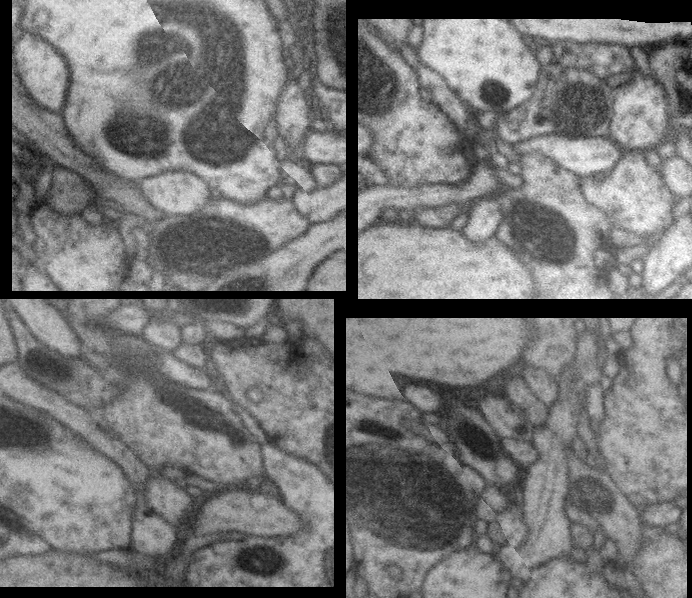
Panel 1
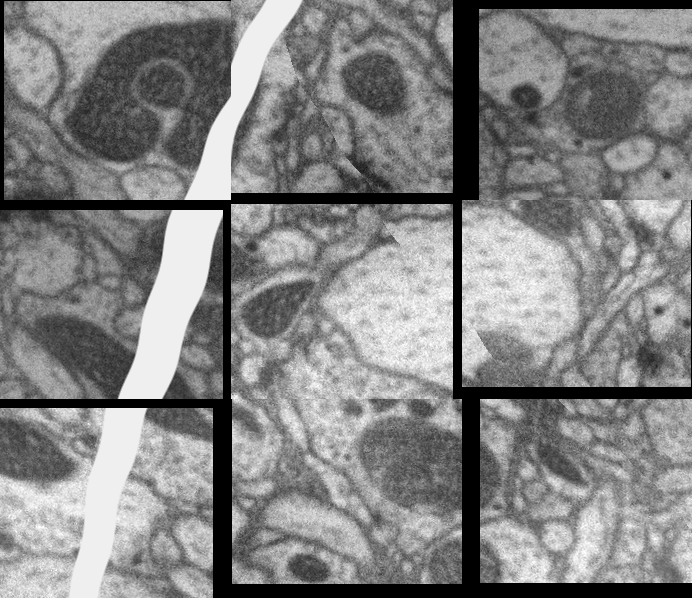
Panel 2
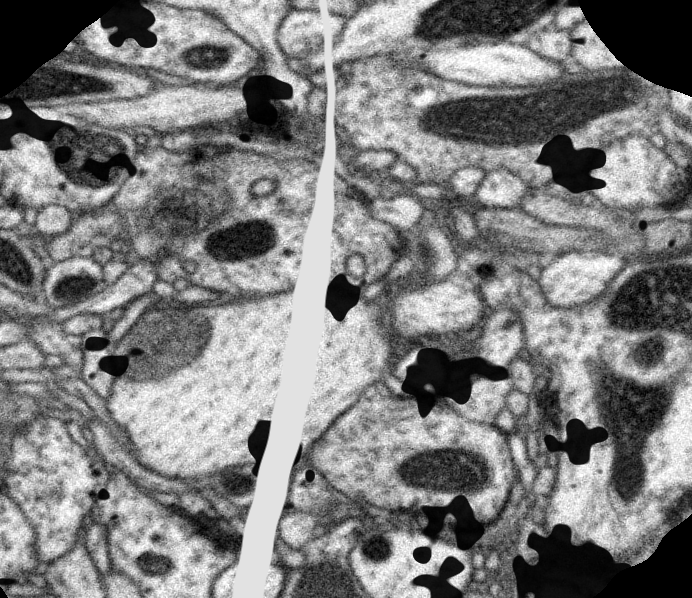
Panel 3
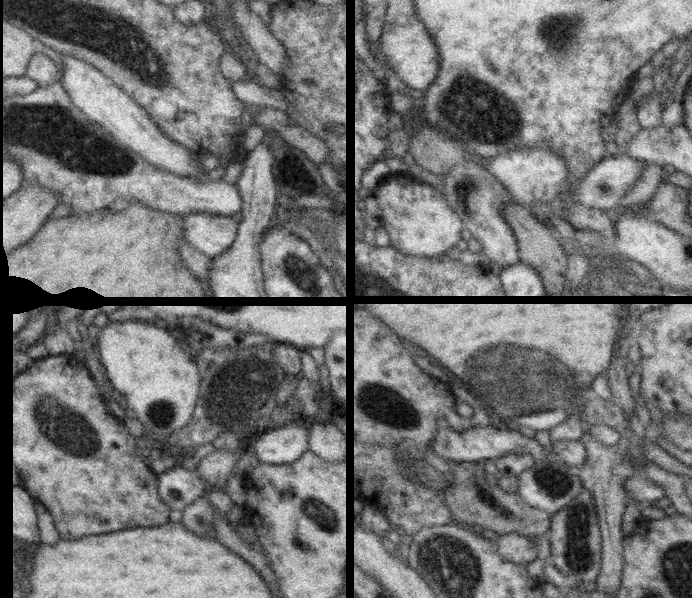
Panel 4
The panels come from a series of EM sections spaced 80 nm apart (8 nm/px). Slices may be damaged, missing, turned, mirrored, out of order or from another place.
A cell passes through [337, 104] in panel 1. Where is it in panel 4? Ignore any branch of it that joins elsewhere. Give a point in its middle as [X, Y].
[664, 146]

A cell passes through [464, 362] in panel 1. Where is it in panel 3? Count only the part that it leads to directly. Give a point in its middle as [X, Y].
[197, 390]

